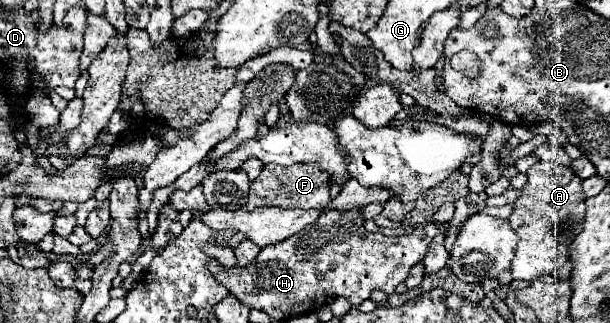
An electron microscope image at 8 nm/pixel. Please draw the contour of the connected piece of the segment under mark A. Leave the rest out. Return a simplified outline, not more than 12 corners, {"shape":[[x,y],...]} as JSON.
{"shape":[[537,162],[515,202],[511,274],[569,278],[583,180]]}

